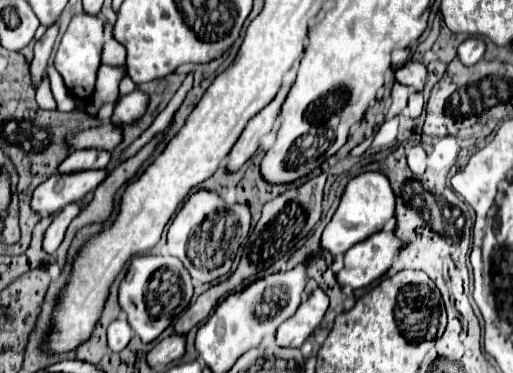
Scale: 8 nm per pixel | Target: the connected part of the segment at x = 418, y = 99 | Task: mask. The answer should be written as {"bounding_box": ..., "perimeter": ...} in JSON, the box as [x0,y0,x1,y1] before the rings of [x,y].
{"bounding_box":[402,93,423,119],"perimeter":[[[411,93],[409,95],[407,109],[402,114],[411,119],[417,119],[423,111],[423,93]]]}

